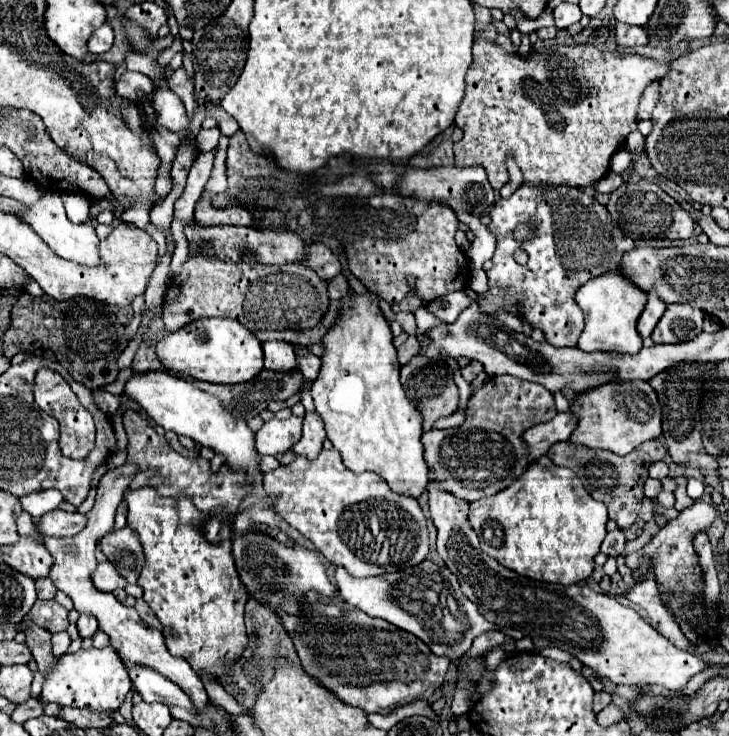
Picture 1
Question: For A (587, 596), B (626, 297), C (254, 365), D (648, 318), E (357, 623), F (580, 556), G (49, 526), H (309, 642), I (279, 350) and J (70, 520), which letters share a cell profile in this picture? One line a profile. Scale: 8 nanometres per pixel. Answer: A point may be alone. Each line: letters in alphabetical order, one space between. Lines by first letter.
A
B
C
D
E H
F
G J
I

